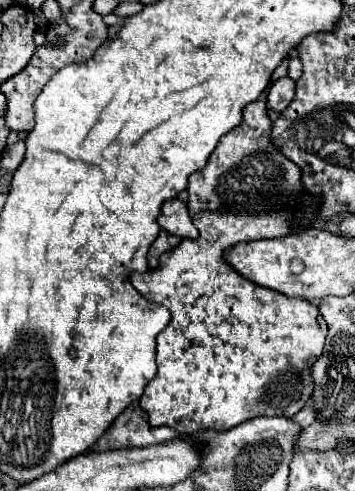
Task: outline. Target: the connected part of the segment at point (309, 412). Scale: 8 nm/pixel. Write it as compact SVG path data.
M306 406L304 410L300 410L298 414L292 416L292 420L296 420L296 424L300 424L300 428L310 426L310 424L314 422L314 418L316 418L316 412L314 412L310 406Z

